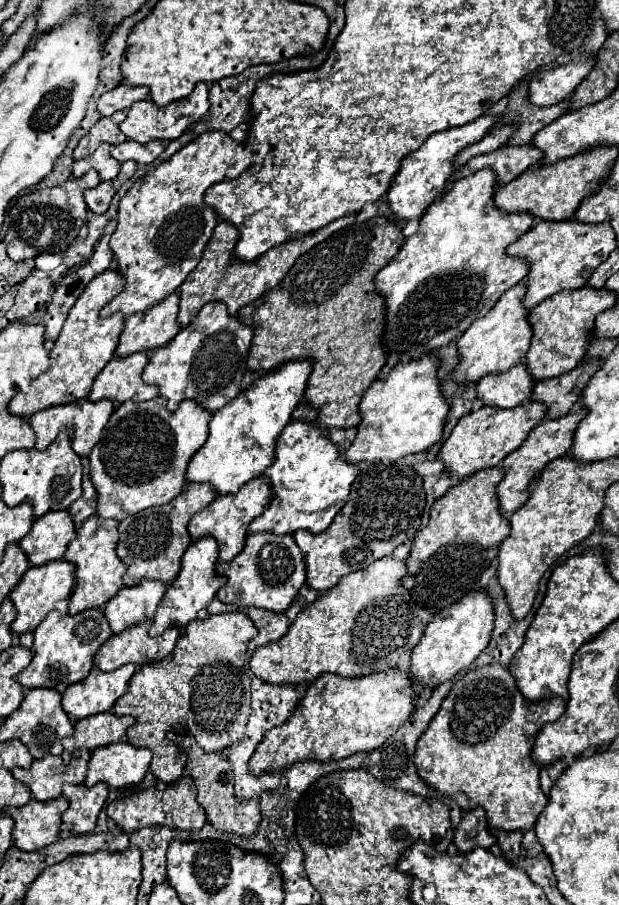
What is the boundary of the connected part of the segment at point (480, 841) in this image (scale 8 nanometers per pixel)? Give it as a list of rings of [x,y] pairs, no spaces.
[[[476,807],[476,809],[464,813],[462,821],[458,823],[458,827],[454,831],[454,843],[460,853],[470,851],[474,847],[490,849],[490,845],[496,843],[496,839],[488,831],[486,813],[482,807]]]

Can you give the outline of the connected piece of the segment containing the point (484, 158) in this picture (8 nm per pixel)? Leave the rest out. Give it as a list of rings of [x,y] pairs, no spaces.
[[[504,145],[492,153],[484,153],[484,155],[476,155],[474,159],[468,161],[468,167],[472,171],[480,171],[484,167],[490,167],[496,171],[498,181],[502,185],[510,183],[512,179],[516,179],[520,173],[524,173],[530,165],[538,163],[544,155],[540,155],[540,151],[532,145]]]

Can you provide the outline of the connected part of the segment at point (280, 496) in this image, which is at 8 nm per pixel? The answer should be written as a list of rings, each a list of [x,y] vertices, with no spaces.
[[[292,421],[284,427],[276,447],[276,459],[264,471],[264,475],[268,475],[272,481],[274,497],[266,511],[250,523],[248,533],[274,531],[276,535],[286,535],[296,533],[298,529],[322,533],[328,529],[336,513],[346,505],[350,485],[358,475],[358,465],[344,461],[344,457],[338,453],[338,445],[334,445],[330,437],[320,431],[320,427]]]

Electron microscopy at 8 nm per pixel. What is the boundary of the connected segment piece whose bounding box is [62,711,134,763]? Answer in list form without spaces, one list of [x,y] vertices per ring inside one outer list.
[[[112,711],[76,721],[74,723],[74,733],[64,739],[64,753],[62,753],[64,763],[70,761],[70,755],[76,749],[84,747],[88,751],[94,751],[96,747],[110,745],[110,743],[116,743],[116,741],[124,741],[126,739],[126,729],[132,723],[134,723],[132,715],[118,717]]]

